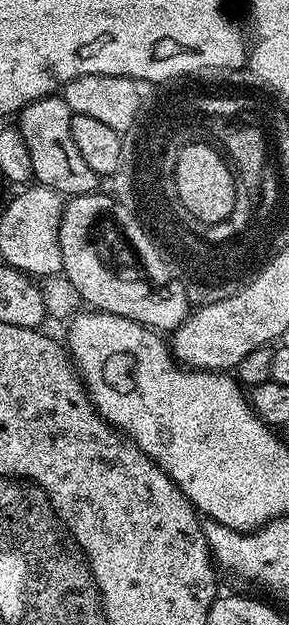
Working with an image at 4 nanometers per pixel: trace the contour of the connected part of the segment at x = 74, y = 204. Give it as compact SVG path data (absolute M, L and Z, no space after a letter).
M105 190L72 196L65 201L60 222L61 275L68 278L79 301L86 303L87 300L91 309L128 318L146 328L153 328L159 334L173 333L189 318L192 311L192 299L185 283L175 282L157 287L145 279L137 280L133 275L118 280L118 276L110 276L110 272L102 268L102 260L94 256L94 248L90 248L86 232L90 232L90 220L94 220L94 212L98 212L98 208L106 208L106 204L116 203L115 197Z

